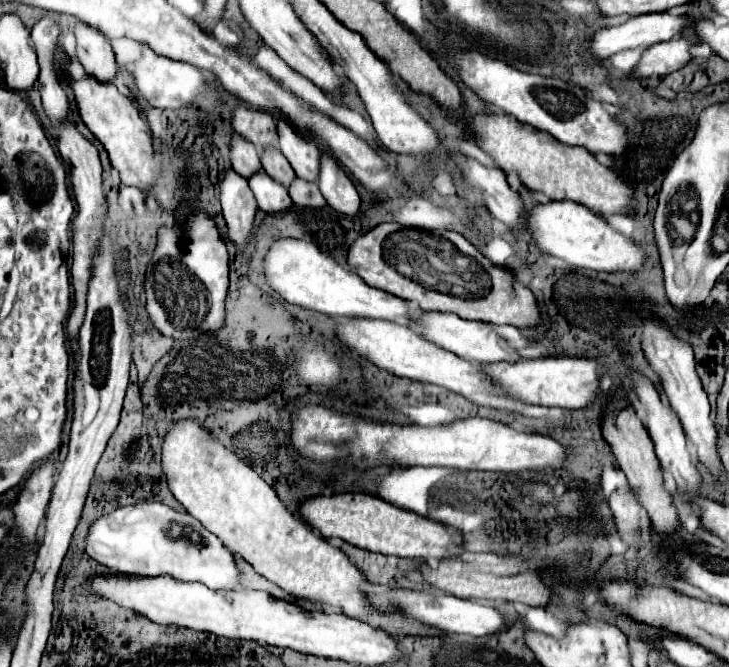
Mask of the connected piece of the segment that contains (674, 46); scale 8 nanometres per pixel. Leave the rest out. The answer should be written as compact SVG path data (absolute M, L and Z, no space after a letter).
M675 37L671 41L647 47L643 51L639 63L631 69L629 77L637 77L637 79L647 79L651 75L665 77L665 75L681 69L687 61L691 61L691 53L689 53L691 45L693 43L687 39Z

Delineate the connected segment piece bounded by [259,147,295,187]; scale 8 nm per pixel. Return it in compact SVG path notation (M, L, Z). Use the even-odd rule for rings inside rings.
M267 147L261 151L261 165L267 171L267 175L275 177L281 185L289 187L291 179L295 177L295 171L291 169L289 161L285 159L285 155L277 149L277 147Z

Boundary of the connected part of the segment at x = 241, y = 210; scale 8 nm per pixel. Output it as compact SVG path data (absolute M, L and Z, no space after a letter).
M229 169L221 181L221 207L229 227L229 239L243 247L253 231L253 219L257 211L255 197L247 187L247 179Z

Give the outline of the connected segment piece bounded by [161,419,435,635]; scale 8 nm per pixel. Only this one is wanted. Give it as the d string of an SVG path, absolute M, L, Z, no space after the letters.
M197 419L171 423L163 437L161 465L171 493L187 513L199 519L229 551L241 555L259 575L279 585L287 595L329 603L345 615L359 617L373 627L395 627L409 635L435 635L431 627L407 623L401 615L375 615L375 611L363 603L363 587L371 587L371 583L347 555L331 547L301 519L291 515L277 493L251 469L251 465L223 447Z

